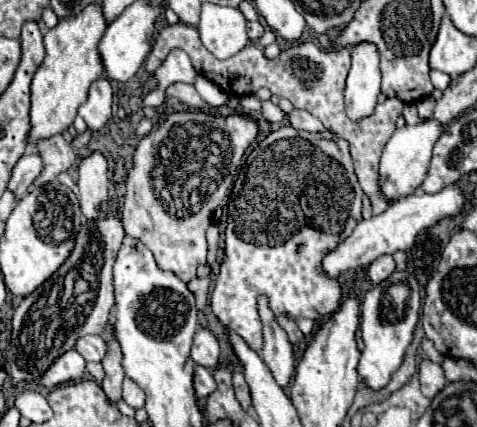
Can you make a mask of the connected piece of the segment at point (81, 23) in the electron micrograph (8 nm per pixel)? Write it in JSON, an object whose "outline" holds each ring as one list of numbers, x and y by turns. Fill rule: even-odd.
{"outline":[[94,1,86,5,78,15,64,17,44,35,46,57,32,79,32,107,30,107,30,135,28,143,34,145,38,139,52,137,56,133,66,131,78,107,88,97,88,87,104,73,104,65,100,65,98,43,106,29,106,19,102,11,102,3]]}

